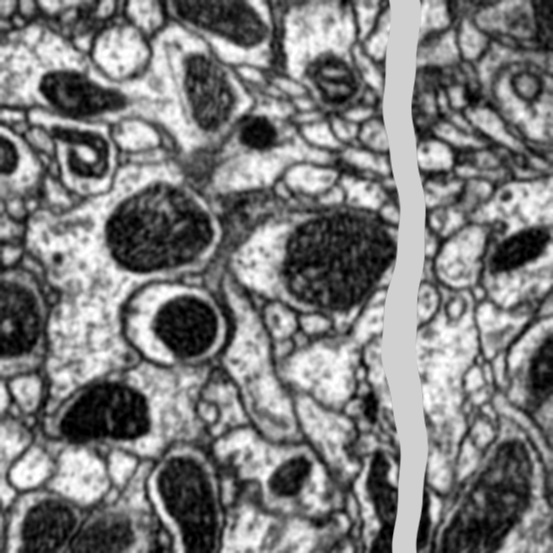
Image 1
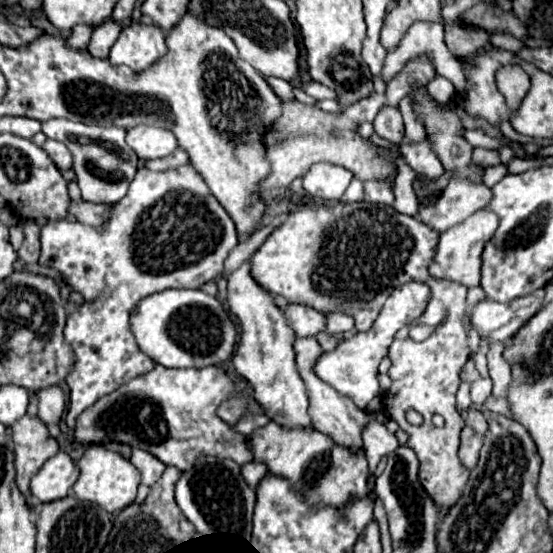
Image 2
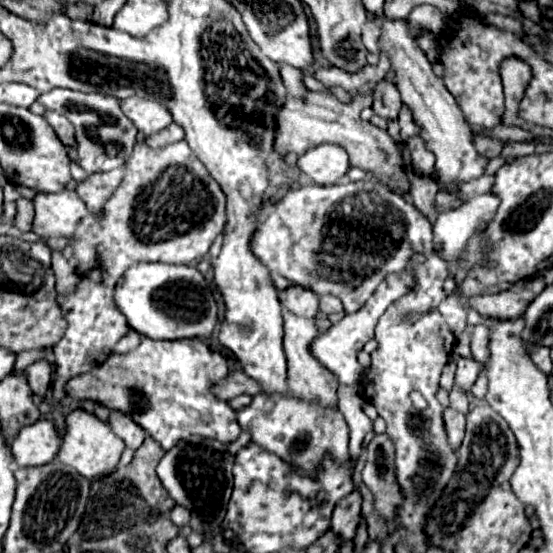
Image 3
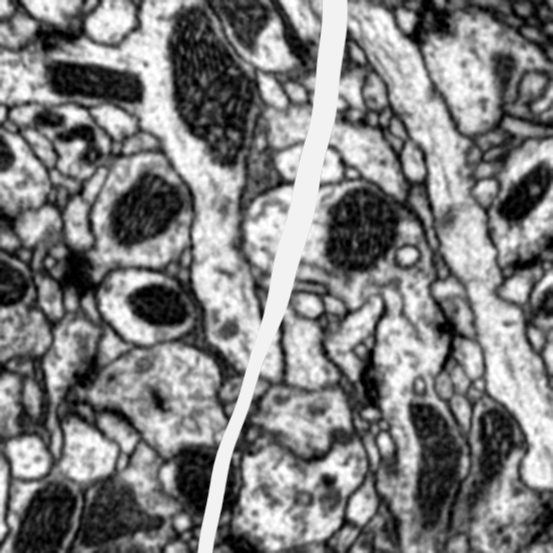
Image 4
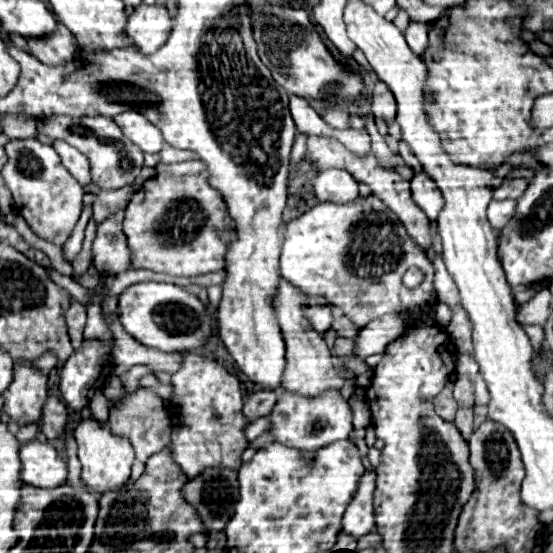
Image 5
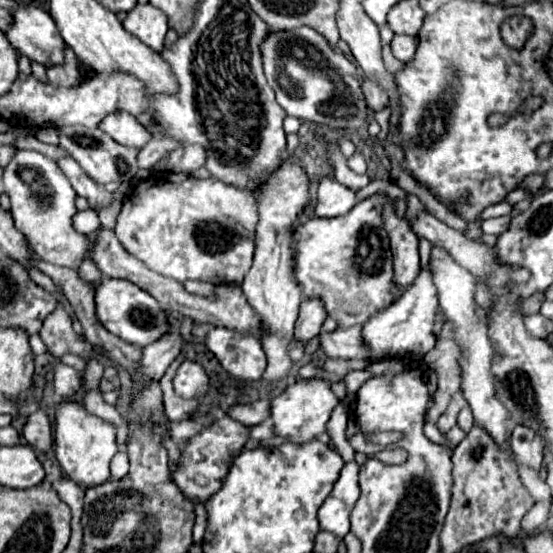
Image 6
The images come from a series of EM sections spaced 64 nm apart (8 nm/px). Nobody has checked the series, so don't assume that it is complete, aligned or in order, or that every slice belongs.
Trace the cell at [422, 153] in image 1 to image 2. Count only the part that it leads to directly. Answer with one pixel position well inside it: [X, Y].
[420, 156]

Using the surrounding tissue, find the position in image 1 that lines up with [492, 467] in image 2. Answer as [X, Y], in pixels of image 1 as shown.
[495, 471]

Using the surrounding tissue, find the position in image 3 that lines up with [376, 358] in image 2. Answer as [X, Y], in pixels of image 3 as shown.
[363, 342]

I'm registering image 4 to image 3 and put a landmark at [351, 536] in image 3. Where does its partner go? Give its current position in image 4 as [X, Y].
[366, 536]

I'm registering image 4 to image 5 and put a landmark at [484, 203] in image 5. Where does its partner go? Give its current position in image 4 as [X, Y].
[473, 179]

